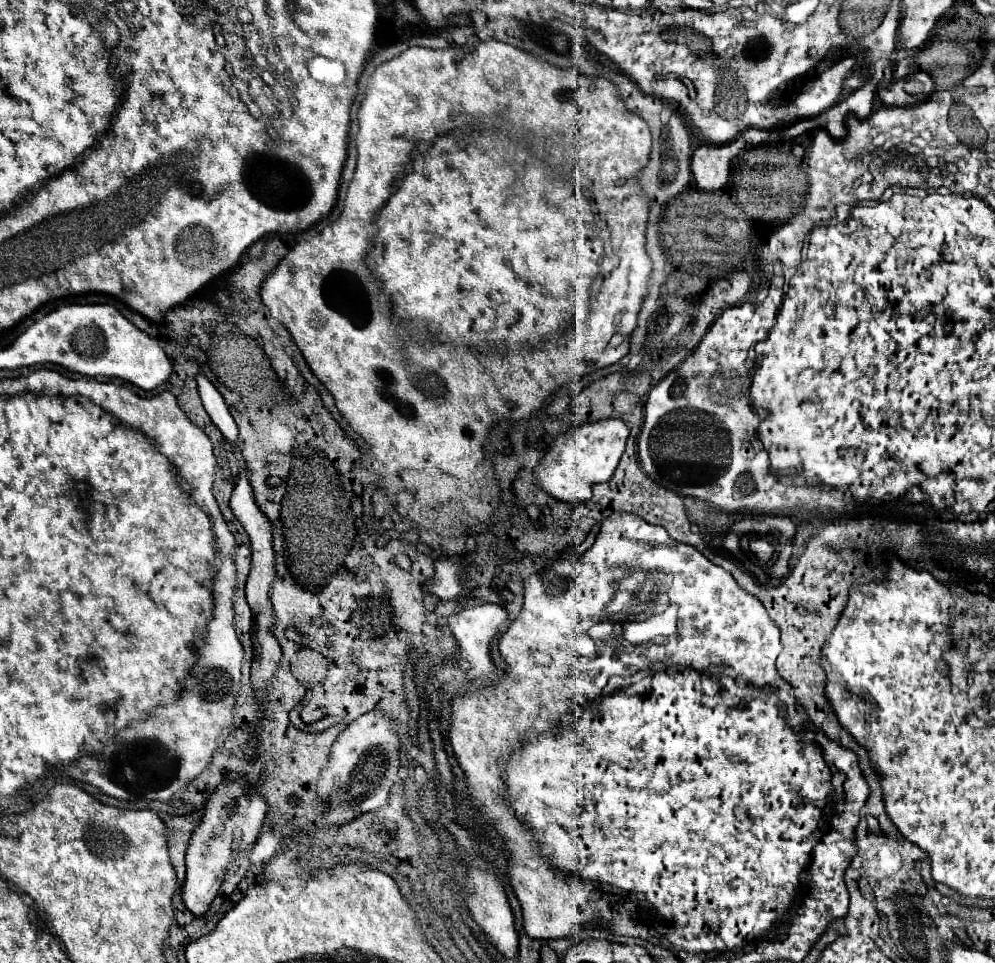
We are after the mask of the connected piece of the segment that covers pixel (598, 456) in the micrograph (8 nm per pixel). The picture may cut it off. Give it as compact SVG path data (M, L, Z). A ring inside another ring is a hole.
M617 418L583 424L559 436L549 454L543 458L543 464L535 470L537 486L563 502L587 502L591 498L591 486L597 482L607 482L613 476L625 452L627 438L629 428L623 420Z

